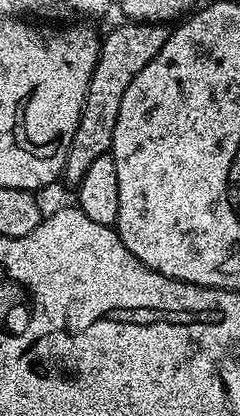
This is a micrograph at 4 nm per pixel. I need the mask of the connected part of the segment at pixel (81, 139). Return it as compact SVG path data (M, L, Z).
M123 21L120 27L115 27L108 35L102 36L97 65L85 93L83 112L63 166L62 182L78 185L81 177L85 177L85 169L89 169L97 157L110 152L113 129L117 129L117 113L121 113L121 97L125 97L125 89L133 85L133 77L137 77L137 73L141 73L141 69L145 69L153 57L157 57L168 34L168 28L161 23Z

